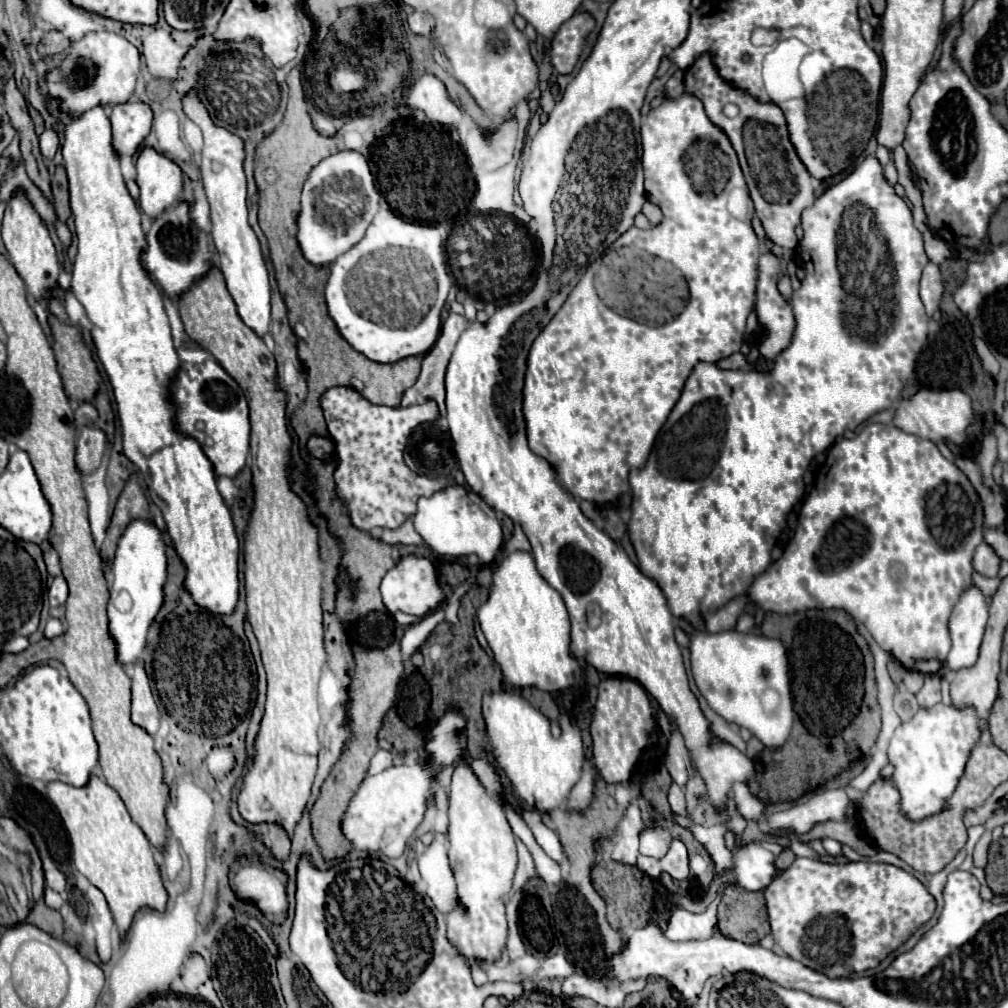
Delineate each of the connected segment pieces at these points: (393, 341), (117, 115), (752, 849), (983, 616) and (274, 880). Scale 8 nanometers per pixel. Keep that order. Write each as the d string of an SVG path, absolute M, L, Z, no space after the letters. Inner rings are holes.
M381 210L373 222L369 224L365 236L351 248L347 250L345 254L341 254L335 262L333 262L333 268L331 268L331 274L329 274L329 280L327 280L327 288L325 288L325 300L327 300L327 306L329 306L329 314L331 318L335 320L341 336L361 354L365 354L369 360L375 360L375 362L397 362L397 360L403 360L407 356L421 356L421 354L427 354L431 350L431 346L435 344L437 336L439 336L439 330L441 330L441 311L443 310L443 304L447 300L447 294L449 294L449 288L453 286L453 276L447 268L447 254L445 254L445 246L447 246L447 238L449 238L449 228L445 228L445 224L437 224L437 226L421 226L417 222L409 222L407 218L401 218L397 212L393 210Z
M129 100L125 104L115 104L111 110L111 126L113 146L117 146L117 154L135 154L149 134L151 122L153 110L145 102Z
M727 834L727 846L733 856L735 884L745 890L763 890L775 878L775 856L759 842L741 846L735 836Z
M971 586L961 594L961 600L949 616L949 634L953 640L951 652L947 656L947 668L957 672L969 668L979 658L981 640L987 626L987 602L981 592Z
M255 858L239 860L229 874L239 898L253 900L269 922L281 924L287 916L285 876L279 870L263 868Z

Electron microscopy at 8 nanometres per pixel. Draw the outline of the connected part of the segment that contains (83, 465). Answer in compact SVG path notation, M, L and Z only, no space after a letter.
M95 426L81 428L79 442L77 442L77 468L83 474L89 474L99 468L105 442L107 442L107 436L103 430L99 430Z

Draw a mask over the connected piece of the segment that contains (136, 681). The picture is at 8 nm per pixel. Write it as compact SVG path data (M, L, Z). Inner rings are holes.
M135 662L129 670L131 682L133 682L133 708L131 708L131 718L137 722L141 728L145 728L149 734L155 734L159 728L159 710L153 700L153 692L149 686L147 672L143 664Z

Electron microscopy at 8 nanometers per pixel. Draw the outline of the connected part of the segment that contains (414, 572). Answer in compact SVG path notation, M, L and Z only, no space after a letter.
M399 562L393 570L389 570L381 582L383 604L391 614L405 612L417 618L431 614L443 602L443 590L437 580L437 570L433 562Z

